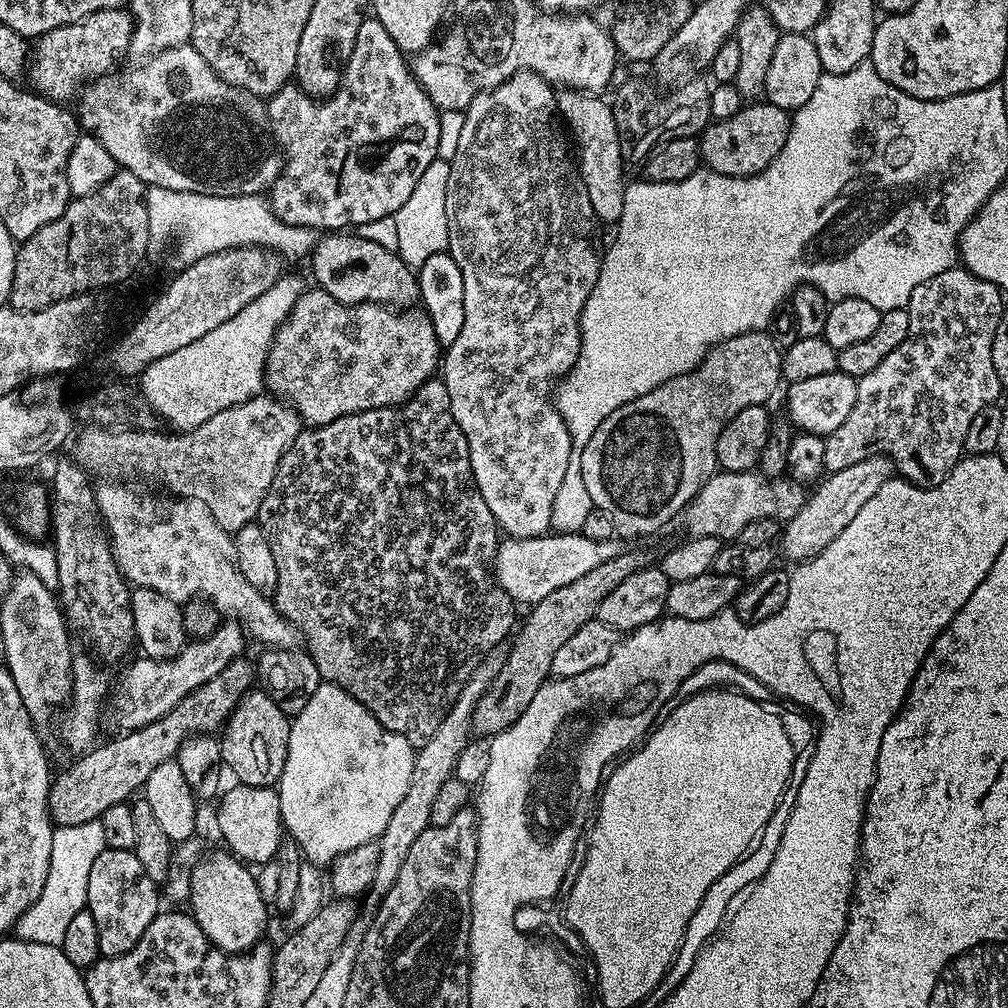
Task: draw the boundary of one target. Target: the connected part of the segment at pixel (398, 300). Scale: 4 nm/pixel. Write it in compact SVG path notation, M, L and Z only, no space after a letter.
M324 234L317 239L311 250L312 276L315 283L326 294L330 294L340 304L383 304L396 310L407 310L419 301L420 282L417 273L407 264L398 251L379 244L376 240L367 240L364 236L352 234Z

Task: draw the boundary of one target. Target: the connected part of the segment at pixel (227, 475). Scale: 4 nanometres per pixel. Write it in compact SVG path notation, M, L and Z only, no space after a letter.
M261 394L254 399L240 403L238 407L228 407L219 411L214 417L207 419L202 426L187 429L185 432L169 432L142 430L113 430L111 427L88 428L80 437L77 435L74 459L86 473L96 478L132 478L142 476L150 478L164 486L167 491L185 500L202 502L218 526L235 533L242 526L253 523L259 515L262 499L270 488L278 462L282 454L293 444L294 438L302 430L299 415L283 401L268 394Z

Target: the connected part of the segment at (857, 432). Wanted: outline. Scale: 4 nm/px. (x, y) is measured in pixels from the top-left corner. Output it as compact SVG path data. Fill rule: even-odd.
M963 266L950 267L942 274L934 274L934 278L926 278L926 282L922 282L922 286L917 286L914 294L910 294L910 302L907 306L910 314L910 334L906 338L906 342L902 342L902 346L898 346L898 350L894 350L894 354L882 358L882 362L878 362L878 366L874 366L874 370L870 370L870 374L857 379L858 398L854 398L854 410L850 410L846 422L842 422L842 426L838 426L838 430L834 430L824 441L826 446L825 473L846 470L846 466L854 466L854 462L862 462L862 458L870 458L879 454L887 456L892 461L895 471L903 479L917 484L919 488L930 488L946 479L950 470L954 470L954 466L965 455L966 430L970 430L970 421L973 420L974 414L978 414L978 410L982 410L987 404L997 403L1002 396L998 374L994 374L992 347L994 346L994 330L998 330L998 318L1006 310L1003 299L1005 300L1005 297L995 284L978 278Z

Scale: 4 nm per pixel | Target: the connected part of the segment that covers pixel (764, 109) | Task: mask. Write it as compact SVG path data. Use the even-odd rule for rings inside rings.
M752 102L741 107L734 118L709 123L699 133L700 158L705 169L723 176L756 176L784 151L790 134L790 112L767 102Z

